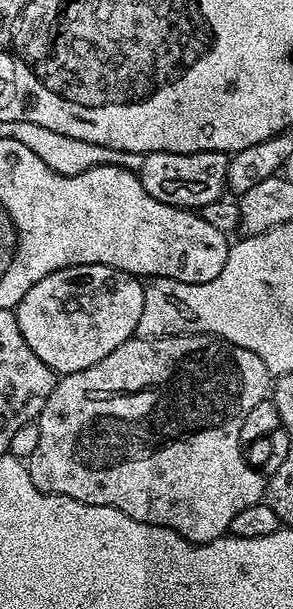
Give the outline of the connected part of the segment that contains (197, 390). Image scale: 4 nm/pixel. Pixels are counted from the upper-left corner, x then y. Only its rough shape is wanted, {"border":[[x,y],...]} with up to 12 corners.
{"border":[[133,337],[61,375],[40,491],[191,543],[265,498],[258,353]]}

